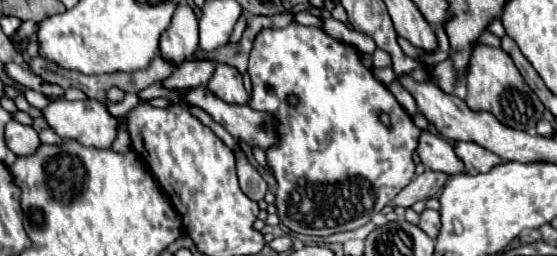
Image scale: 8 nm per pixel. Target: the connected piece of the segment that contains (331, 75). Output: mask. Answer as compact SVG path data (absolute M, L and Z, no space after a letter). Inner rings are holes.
M290 23L284 29L262 29L256 39L254 39L254 47L250 53L250 63L248 63L248 75L252 79L252 99L250 99L250 107L254 111L262 111L272 115L272 119L276 121L276 135L278 135L278 143L266 149L266 161L268 161L268 169L276 179L276 209L278 209L278 217L280 223L284 227L288 227L294 233L300 235L332 235L332 233L340 233L340 231L352 231L358 229L362 225L366 225L376 213L380 213L412 179L414 179L414 161L412 155L418 149L418 139L420 139L420 129L412 123L412 117L400 107L400 103L396 101L396 97L388 91L388 87L384 87L374 73L362 63L362 55L356 47L336 41L334 37L330 37L326 31L322 31L320 27L304 27L298 23ZM294 95L298 97L296 105L288 103L288 97ZM380 113L388 113L392 119L392 129L384 127L380 121Z

